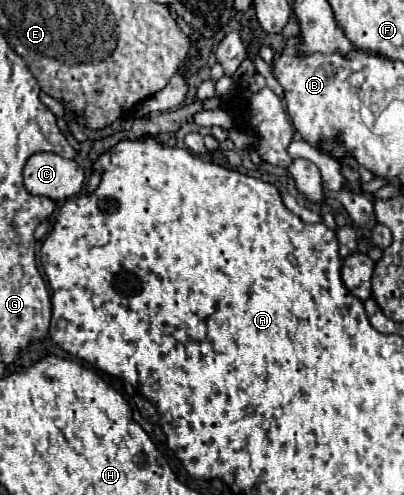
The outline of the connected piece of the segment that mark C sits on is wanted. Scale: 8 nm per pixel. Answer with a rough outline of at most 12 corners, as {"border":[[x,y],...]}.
{"border":[[53,152],[27,160],[29,194],[67,200],[85,174]]}

